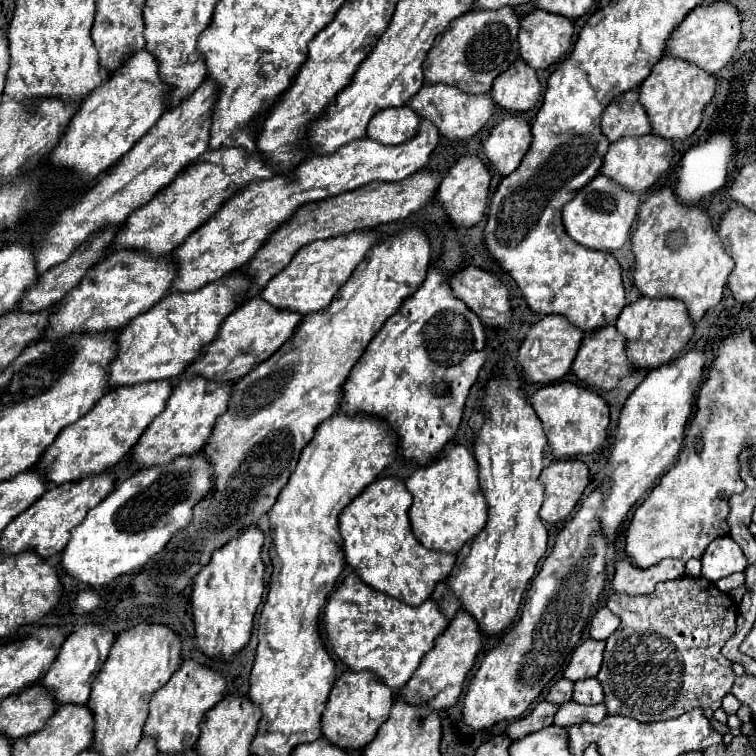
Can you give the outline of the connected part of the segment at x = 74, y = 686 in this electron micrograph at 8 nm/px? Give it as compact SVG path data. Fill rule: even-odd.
M84 624L82 628L78 628L74 634L70 634L66 638L66 642L60 648L58 658L54 660L54 664L50 666L48 674L42 680L44 686L52 688L58 704L68 704L68 702L86 704L88 702L90 686L92 686L96 674L100 672L102 664L106 662L108 650L114 644L114 640L116 640L116 636L100 624Z

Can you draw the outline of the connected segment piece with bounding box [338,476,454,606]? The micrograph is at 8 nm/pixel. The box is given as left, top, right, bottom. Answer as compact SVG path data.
M388 476L388 478L380 478L380 480L372 482L370 486L366 486L362 490L362 494L358 494L340 512L338 522L340 522L340 534L344 540L346 562L356 570L356 574L360 574L360 578L374 590L384 592L388 596L396 596L398 600L404 600L410 606L418 606L426 598L430 598L436 582L444 580L450 574L450 570L454 566L454 556L436 552L436 550L428 550L414 538L412 528L410 528L410 516L408 516L410 506L412 506L412 494L408 494L404 482L400 478Z

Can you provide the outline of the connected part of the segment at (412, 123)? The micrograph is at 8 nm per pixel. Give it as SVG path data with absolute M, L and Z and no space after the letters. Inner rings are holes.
M408 106L380 110L368 124L368 138L380 144L408 142L418 134L420 120L422 118Z

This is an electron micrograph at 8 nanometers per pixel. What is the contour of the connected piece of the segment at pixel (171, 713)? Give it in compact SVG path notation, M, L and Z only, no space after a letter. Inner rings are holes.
M184 660L182 666L172 674L172 678L156 690L150 698L150 716L144 724L144 734L156 738L156 746L160 752L182 752L194 748L200 736L200 720L204 714L224 698L226 680L220 672L196 662Z

